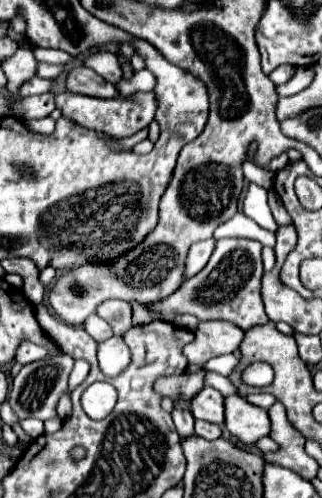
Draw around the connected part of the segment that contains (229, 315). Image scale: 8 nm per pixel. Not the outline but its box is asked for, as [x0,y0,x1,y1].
[131,239,269,327]

